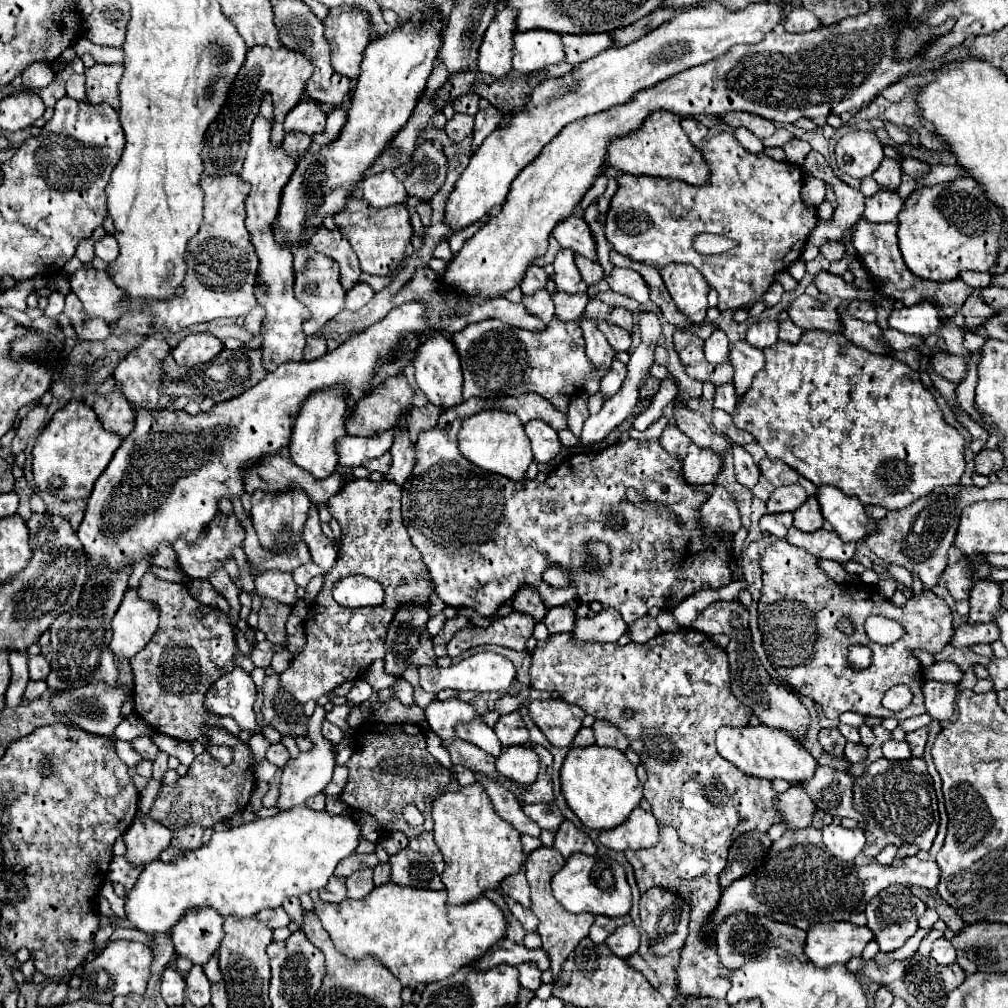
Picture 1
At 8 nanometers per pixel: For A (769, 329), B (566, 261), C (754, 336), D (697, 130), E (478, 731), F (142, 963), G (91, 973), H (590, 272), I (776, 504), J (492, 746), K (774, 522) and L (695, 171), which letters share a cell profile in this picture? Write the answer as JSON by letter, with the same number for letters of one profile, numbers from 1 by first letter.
{"A":1,"B":2,"C":1,"D":3,"E":4,"F":5,"G":5,"H":6,"I":7,"J":4,"K":8,"L":9}

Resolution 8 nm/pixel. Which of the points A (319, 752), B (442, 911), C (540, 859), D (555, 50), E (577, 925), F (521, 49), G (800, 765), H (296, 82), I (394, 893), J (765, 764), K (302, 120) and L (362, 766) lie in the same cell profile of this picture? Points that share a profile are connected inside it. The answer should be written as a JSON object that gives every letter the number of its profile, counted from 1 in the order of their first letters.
{"A":1,"B":2,"C":3,"D":4,"E":3,"F":4,"G":5,"H":6,"I":2,"J":5,"K":7,"L":8}

